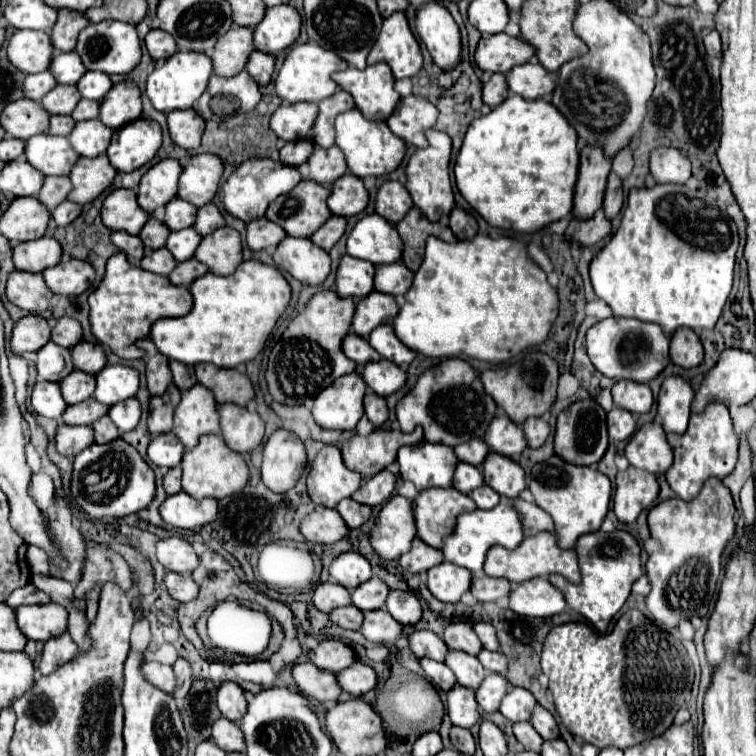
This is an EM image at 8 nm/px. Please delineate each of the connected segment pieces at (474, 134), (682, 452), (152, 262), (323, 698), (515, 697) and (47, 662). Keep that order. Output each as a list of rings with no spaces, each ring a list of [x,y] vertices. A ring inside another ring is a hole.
[[[510,95],[488,115],[478,117],[470,125],[454,165],[456,187],[460,189],[462,197],[486,219],[486,223],[500,229],[536,233],[572,213],[580,165],[576,139],[576,131],[572,131],[572,125],[564,119],[564,115],[560,115],[560,111],[556,111],[556,107],[552,107],[552,103],[544,99],[526,101],[520,95]]]
[[[712,403],[704,415],[692,415],[686,433],[668,435],[668,443],[674,447],[674,463],[668,469],[666,479],[674,493],[684,501],[692,501],[708,477],[724,479],[738,461],[738,435],[734,433],[728,407],[720,407],[720,403]]]
[[[162,247],[162,249],[156,249],[156,251],[146,251],[140,267],[148,269],[150,273],[156,273],[156,275],[158,273],[160,275],[170,275],[174,271],[176,263],[178,261],[172,257],[172,253],[166,247]]]
[[[298,663],[292,669],[294,681],[306,697],[314,697],[320,703],[338,701],[340,697],[340,683],[334,673],[328,673],[312,663]]]
[[[512,687],[510,693],[502,699],[500,713],[508,717],[512,723],[528,721],[532,717],[532,707],[536,705],[534,695],[522,687]]]
[[[64,633],[62,637],[52,637],[44,643],[44,653],[42,653],[42,661],[38,665],[38,671],[42,675],[50,675],[52,671],[62,667],[64,663],[70,663],[76,655],[78,655],[78,647],[70,639],[68,633]]]

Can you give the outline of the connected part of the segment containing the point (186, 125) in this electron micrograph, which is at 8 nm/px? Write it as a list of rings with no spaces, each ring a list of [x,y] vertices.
[[[194,109],[168,113],[168,129],[172,141],[182,149],[196,149],[204,133],[204,119]]]

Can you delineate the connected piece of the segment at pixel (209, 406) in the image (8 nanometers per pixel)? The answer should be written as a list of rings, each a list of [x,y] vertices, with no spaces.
[[[194,385],[192,389],[184,391],[182,393],[182,401],[180,405],[176,407],[176,413],[174,413],[174,435],[184,443],[186,449],[192,449],[196,447],[200,435],[206,435],[206,433],[220,433],[220,415],[216,411],[216,399],[212,395],[212,391],[208,391],[204,385]]]

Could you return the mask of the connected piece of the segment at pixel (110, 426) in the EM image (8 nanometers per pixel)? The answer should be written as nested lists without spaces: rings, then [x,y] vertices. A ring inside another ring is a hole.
[[[102,417],[98,419],[94,425],[94,437],[96,437],[96,443],[110,443],[112,439],[118,439],[120,433],[118,433],[118,427],[112,423],[112,419]]]

